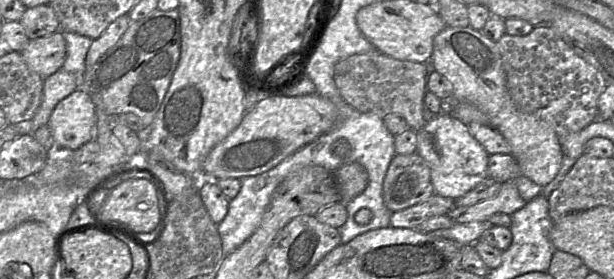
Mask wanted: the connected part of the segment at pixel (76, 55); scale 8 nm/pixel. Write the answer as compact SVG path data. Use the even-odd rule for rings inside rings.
M62 31L62 35L66 41L66 59L62 69L73 74L78 89L82 89L86 55L93 40L70 31Z

